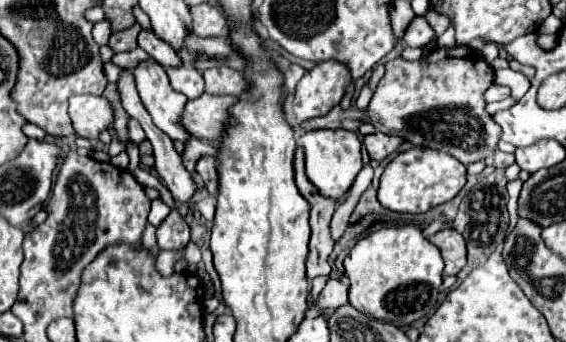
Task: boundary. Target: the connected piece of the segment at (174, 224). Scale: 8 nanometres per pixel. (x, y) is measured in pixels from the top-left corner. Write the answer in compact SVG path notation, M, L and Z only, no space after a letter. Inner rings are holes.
M171 209L165 221L157 227L157 245L159 249L185 249L189 243L189 225L183 221L183 217L177 213L177 209Z

